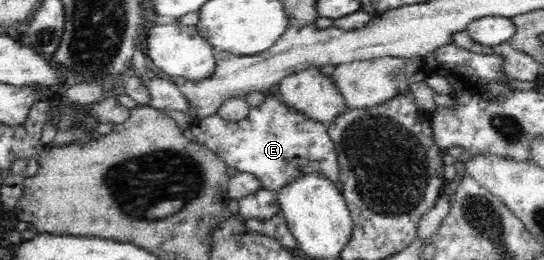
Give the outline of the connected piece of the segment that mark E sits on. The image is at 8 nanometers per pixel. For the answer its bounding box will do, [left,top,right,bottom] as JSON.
[190,91,340,192]

